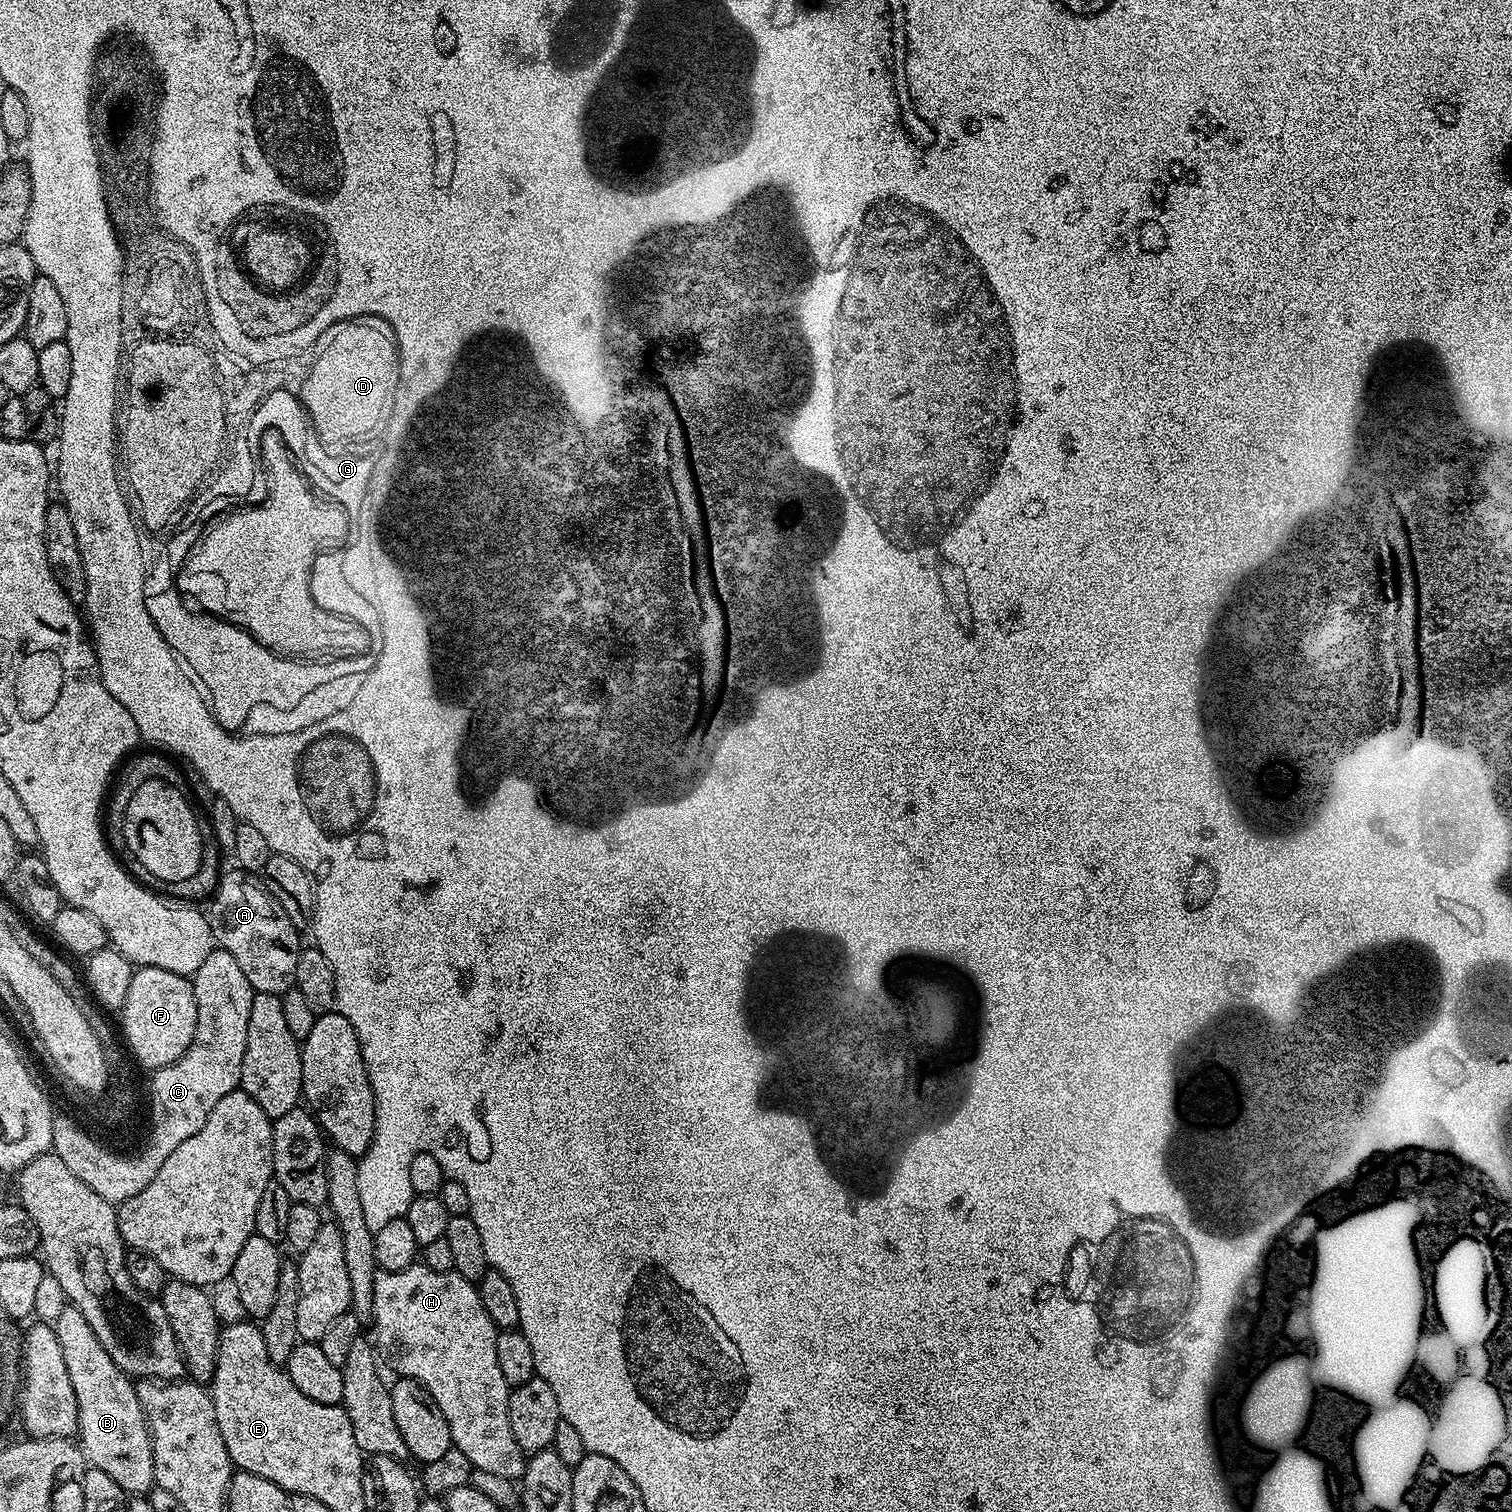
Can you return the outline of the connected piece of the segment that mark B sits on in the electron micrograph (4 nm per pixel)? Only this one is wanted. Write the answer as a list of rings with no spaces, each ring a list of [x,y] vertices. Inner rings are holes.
[[[66,1306],[54,1322],[58,1346],[62,1346],[62,1359],[66,1362],[66,1374],[70,1376],[70,1386],[74,1388],[74,1398],[78,1406],[78,1443],[91,1467],[103,1470],[122,1486],[125,1494],[148,1494],[154,1488],[154,1454],[148,1424],[144,1421],[144,1411],[138,1402],[136,1384],[116,1365],[114,1358],[106,1354],[98,1334],[90,1330],[90,1322],[82,1315],[82,1310]]]

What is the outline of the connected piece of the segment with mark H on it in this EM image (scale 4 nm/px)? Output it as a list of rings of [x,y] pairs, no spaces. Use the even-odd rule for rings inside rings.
[[[423,1262],[412,1264],[406,1270],[397,1272],[377,1271],[374,1278],[374,1306],[370,1327],[376,1331],[374,1344],[400,1378],[417,1380],[438,1402],[446,1426],[450,1426],[452,1446],[457,1448],[472,1463],[477,1473],[499,1478],[503,1472],[516,1472],[523,1477],[526,1454],[514,1442],[514,1430],[510,1430],[508,1413],[508,1393],[506,1378],[498,1366],[498,1346],[496,1345],[496,1323],[486,1314],[477,1285],[455,1270],[439,1272],[427,1268]]]

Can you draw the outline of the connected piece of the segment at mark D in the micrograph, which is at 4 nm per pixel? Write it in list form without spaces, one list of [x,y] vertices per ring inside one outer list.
[[[356,316],[353,320],[343,320],[334,326],[330,326],[330,330],[326,330],[320,335],[319,347],[320,353],[316,356],[316,361],[312,364],[312,369],[308,372],[308,377],[304,380],[304,385],[300,388],[299,403],[305,404],[307,409],[311,411],[311,417],[314,418],[314,426],[318,426],[320,433],[324,437],[329,438],[349,438],[357,439],[367,436],[384,435],[384,431],[388,429],[390,422],[390,414],[394,406],[394,398],[396,397],[396,386],[400,383],[400,350],[396,346],[396,335],[389,324],[380,316]]]

